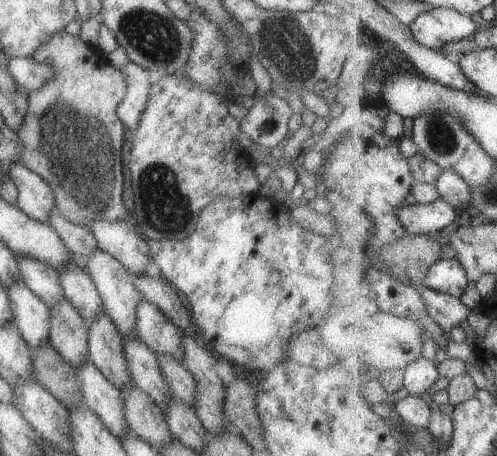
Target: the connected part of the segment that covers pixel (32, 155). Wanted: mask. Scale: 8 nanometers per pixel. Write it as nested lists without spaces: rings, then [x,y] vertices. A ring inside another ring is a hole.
[[[65,30],[52,34],[48,42],[44,42],[38,50],[32,52],[32,60],[40,64],[48,64],[54,70],[54,76],[44,82],[38,90],[28,92],[28,112],[24,114],[22,126],[18,126],[16,134],[22,142],[20,162],[31,172],[42,176],[56,198],[56,211],[69,222],[86,227],[90,220],[102,218],[130,221],[130,213],[126,211],[122,190],[124,176],[122,170],[122,145],[124,140],[124,124],[116,114],[118,102],[126,96],[126,76],[122,70],[109,64],[107,54],[98,46],[88,46],[84,38],[71,36]]]

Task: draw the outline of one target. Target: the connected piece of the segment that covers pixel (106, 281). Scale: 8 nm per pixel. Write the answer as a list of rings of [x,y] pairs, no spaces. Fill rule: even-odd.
[[[98,248],[90,254],[90,257],[86,257],[84,260],[84,269],[88,272],[96,290],[98,290],[98,294],[100,294],[103,312],[112,320],[123,338],[137,338],[136,306],[142,302],[143,296],[138,292],[138,288],[134,286],[131,279],[132,275],[126,271],[126,268],[116,258]]]

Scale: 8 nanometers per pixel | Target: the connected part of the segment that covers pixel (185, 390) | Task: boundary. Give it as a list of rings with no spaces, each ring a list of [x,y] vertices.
[[[156,353],[156,360],[158,360],[160,370],[169,384],[174,398],[194,407],[197,397],[197,382],[193,374],[174,356]]]

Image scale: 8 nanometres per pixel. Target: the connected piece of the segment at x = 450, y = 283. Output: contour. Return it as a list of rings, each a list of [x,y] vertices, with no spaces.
[[[442,259],[436,263],[425,280],[425,285],[458,298],[466,294],[470,284],[469,272],[460,259]]]

